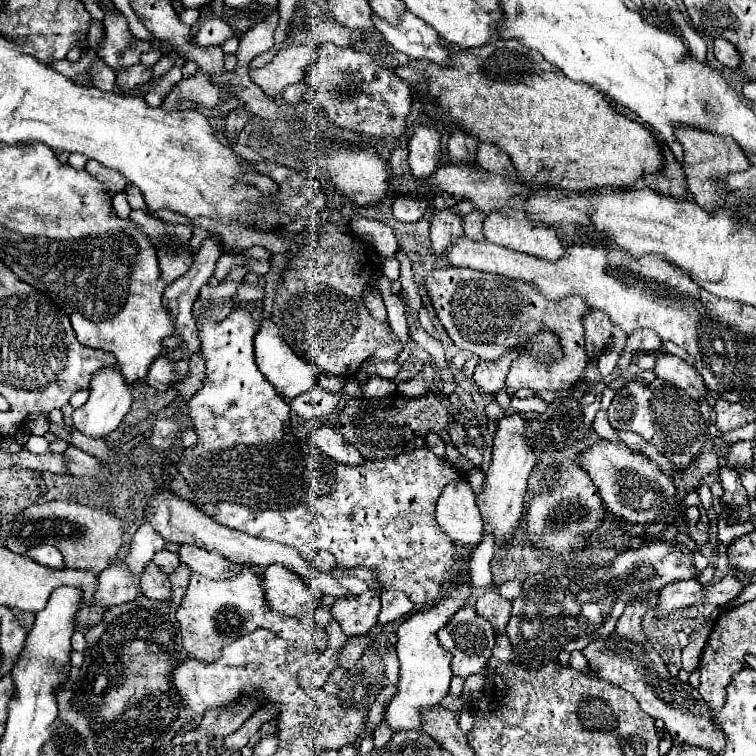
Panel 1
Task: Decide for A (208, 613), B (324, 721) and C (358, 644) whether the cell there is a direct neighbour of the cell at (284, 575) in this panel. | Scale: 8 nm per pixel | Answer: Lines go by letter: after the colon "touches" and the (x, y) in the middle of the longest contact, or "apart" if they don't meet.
A: touches (268, 603)
B: touches (301, 615)
C: apart

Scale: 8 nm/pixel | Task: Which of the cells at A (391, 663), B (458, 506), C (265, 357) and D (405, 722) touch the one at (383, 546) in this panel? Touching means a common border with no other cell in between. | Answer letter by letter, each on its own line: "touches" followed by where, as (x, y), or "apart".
A: apart
B: touches (435, 515)
C: touches (261, 371)
D: touches (444, 595)

